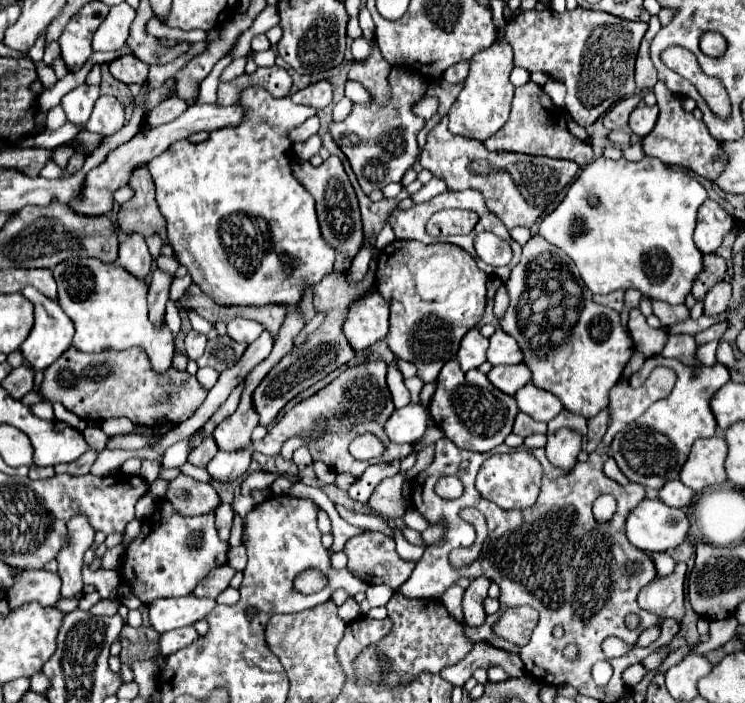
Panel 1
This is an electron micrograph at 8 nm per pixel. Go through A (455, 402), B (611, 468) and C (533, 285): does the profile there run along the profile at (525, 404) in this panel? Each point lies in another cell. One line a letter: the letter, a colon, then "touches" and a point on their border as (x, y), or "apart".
A: touches (516, 403)
B: apart
C: touches (550, 392)

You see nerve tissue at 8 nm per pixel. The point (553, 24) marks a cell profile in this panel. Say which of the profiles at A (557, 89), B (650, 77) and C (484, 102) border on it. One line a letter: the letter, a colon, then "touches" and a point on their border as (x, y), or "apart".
A: touches (565, 87)
B: touches (637, 54)
C: touches (512, 49)

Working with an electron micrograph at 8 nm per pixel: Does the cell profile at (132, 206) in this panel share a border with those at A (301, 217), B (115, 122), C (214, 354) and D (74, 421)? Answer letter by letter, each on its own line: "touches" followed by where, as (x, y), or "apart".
A: touches (157, 203)
B: apart
C: apart
D: apart

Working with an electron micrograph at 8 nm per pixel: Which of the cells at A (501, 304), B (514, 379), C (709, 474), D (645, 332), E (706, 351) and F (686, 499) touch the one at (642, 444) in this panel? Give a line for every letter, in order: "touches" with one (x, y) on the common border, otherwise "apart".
A: apart
B: apart
C: touches (690, 451)
D: touches (653, 354)
E: touches (708, 365)
F: touches (666, 482)

